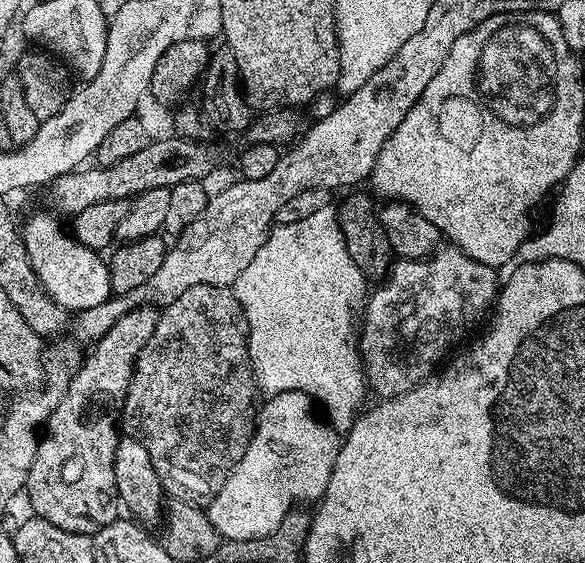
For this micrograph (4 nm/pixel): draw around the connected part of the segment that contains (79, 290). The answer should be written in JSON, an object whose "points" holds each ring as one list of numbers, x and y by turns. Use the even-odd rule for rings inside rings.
{"points":[[36,215,30,218,25,225,22,225,22,236,30,267,36,273,37,279,40,280,40,286,48,293,50,300,54,304,60,305,65,311,79,311,90,307,98,307,113,296,110,275,108,274,108,261,105,258,100,258,103,256,97,250,78,243,71,232,64,230,63,233,60,230,61,218,56,215,51,216]]}

